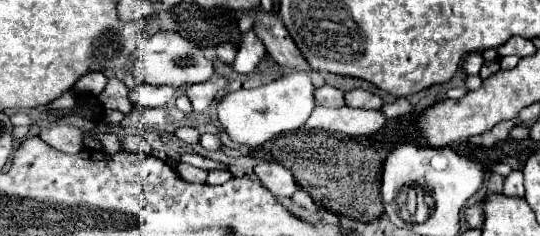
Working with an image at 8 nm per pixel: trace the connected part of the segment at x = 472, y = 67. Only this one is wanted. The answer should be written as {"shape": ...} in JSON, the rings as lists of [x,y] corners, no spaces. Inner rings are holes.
{"shape":[[[481,53],[469,55],[469,57],[465,59],[465,63],[463,63],[463,67],[465,67],[465,71],[467,71],[469,75],[477,75],[479,69],[481,69],[481,65],[483,65],[483,55],[481,55]]]}

